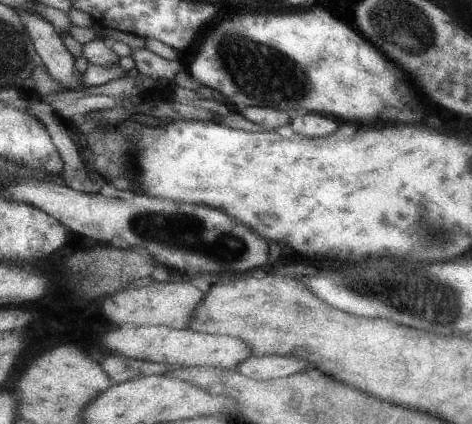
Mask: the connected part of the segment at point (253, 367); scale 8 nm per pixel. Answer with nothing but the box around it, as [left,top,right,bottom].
[235,355,308,380]

